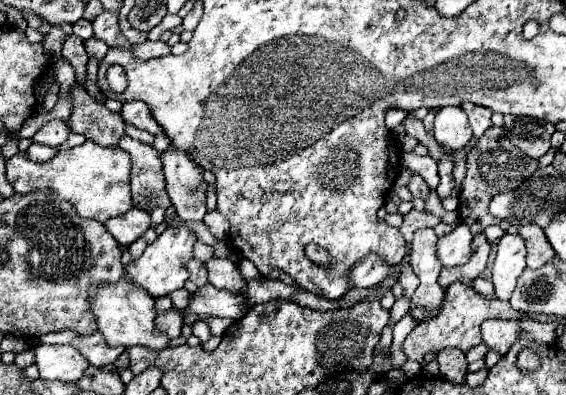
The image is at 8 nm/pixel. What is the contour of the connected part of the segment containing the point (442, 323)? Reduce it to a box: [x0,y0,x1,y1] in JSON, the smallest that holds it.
[403,282,527,362]

